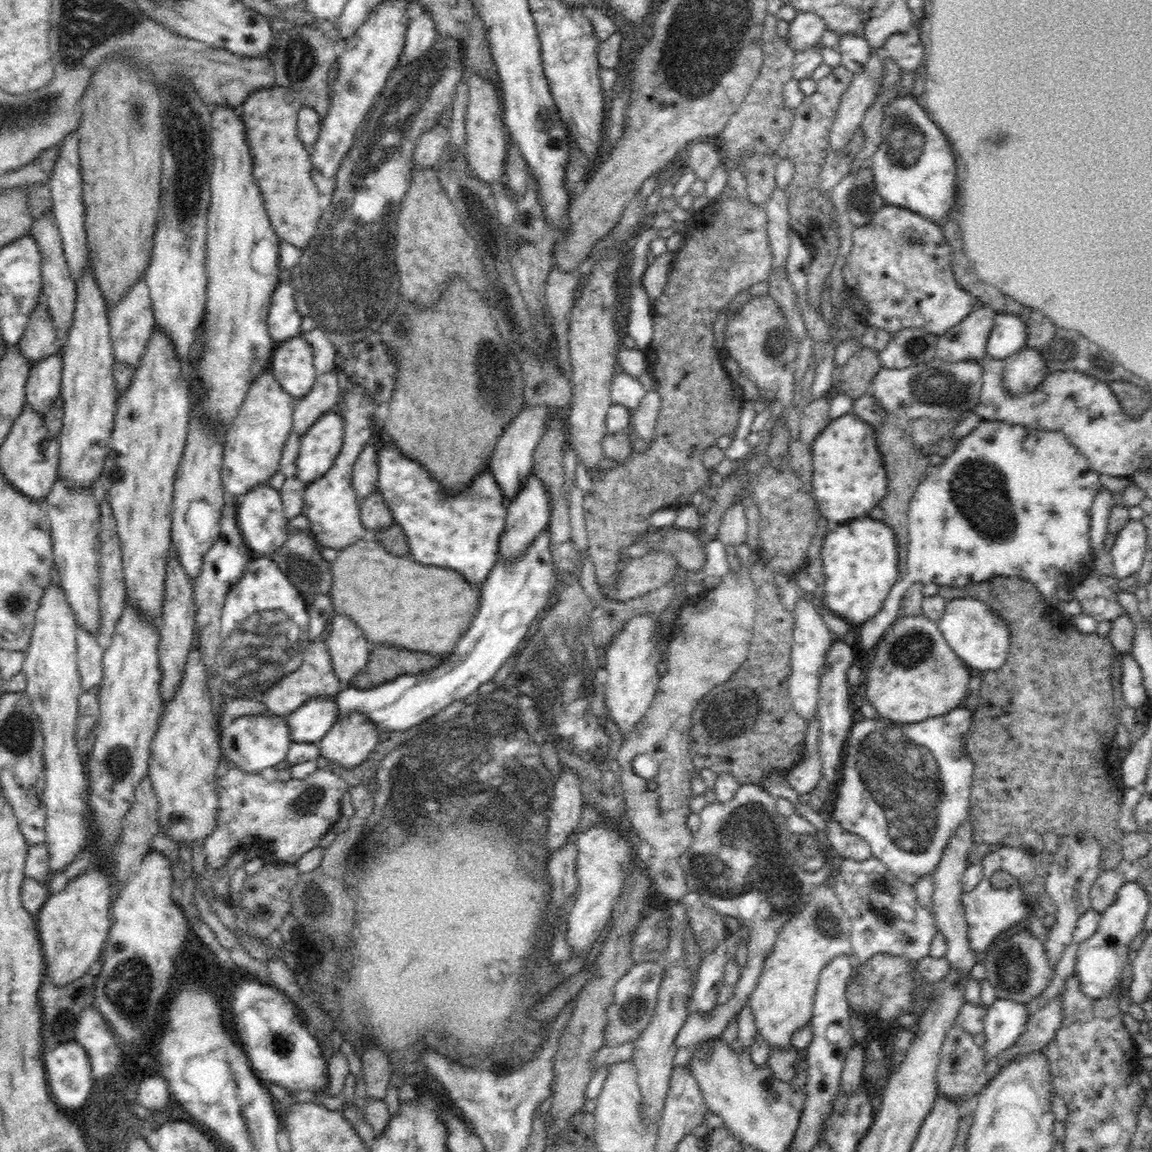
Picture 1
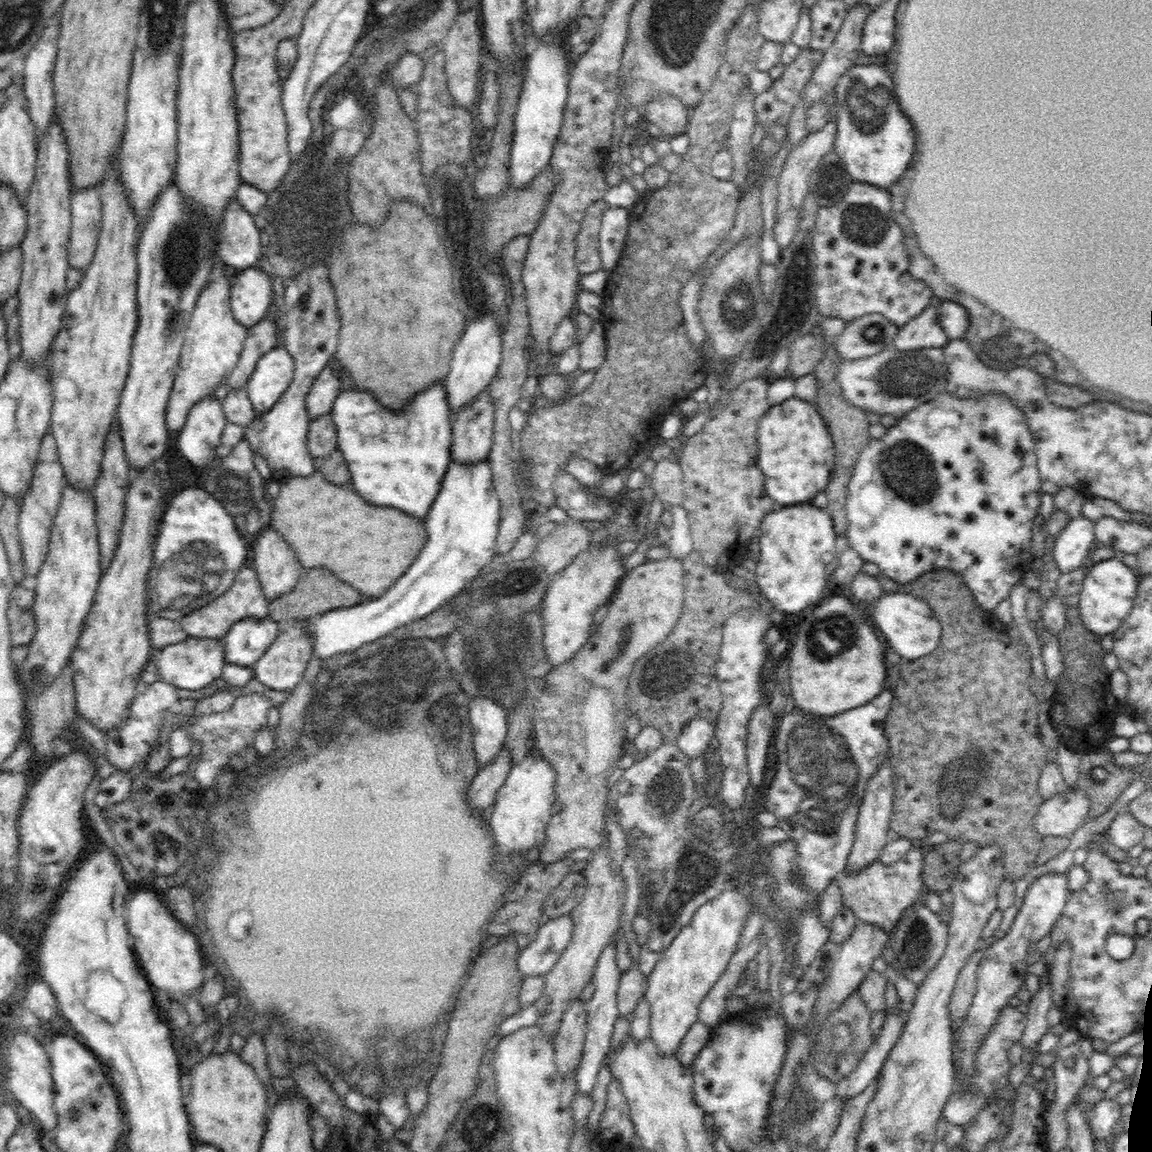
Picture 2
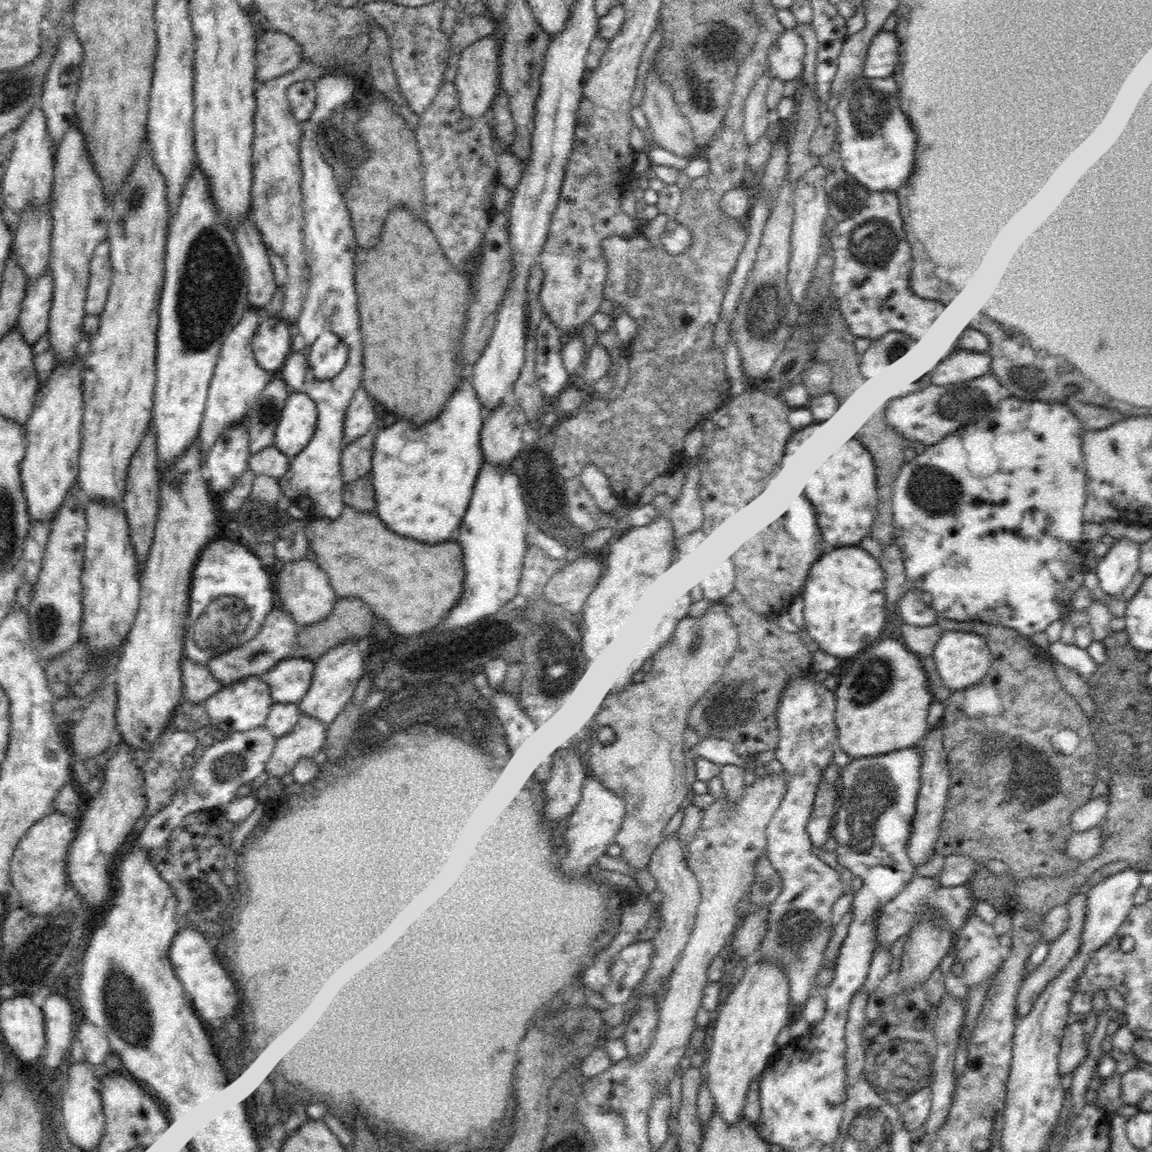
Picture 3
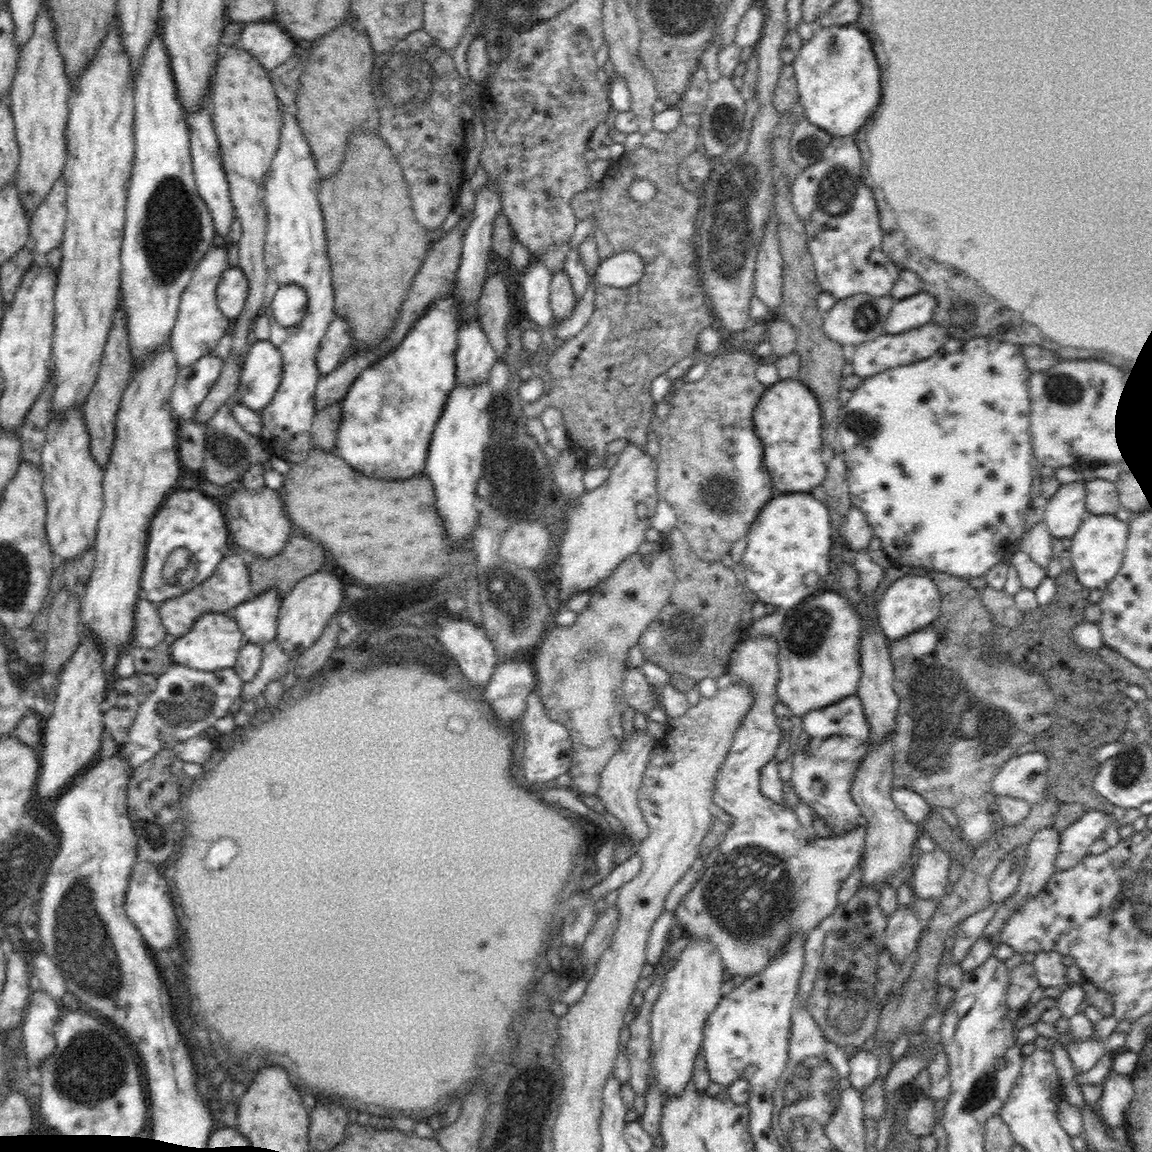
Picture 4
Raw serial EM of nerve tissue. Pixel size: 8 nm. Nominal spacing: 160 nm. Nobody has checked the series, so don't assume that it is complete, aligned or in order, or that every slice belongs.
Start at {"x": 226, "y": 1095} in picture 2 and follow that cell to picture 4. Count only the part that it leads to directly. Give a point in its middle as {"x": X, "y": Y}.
{"x": 271, "y": 1114}

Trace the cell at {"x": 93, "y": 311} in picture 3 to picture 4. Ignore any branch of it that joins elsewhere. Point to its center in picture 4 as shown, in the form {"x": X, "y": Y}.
{"x": 47, "y": 229}

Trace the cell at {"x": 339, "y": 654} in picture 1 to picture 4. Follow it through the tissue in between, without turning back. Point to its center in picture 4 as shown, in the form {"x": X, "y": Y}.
{"x": 258, "y": 520}

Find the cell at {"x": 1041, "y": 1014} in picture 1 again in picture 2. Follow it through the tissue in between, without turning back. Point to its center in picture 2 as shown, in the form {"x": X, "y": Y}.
{"x": 966, "y": 987}

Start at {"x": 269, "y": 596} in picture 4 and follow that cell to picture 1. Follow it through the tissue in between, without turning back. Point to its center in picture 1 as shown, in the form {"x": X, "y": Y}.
{"x": 312, "y": 721}

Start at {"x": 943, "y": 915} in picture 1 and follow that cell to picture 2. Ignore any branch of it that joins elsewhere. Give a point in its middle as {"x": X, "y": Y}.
{"x": 873, "y": 822}

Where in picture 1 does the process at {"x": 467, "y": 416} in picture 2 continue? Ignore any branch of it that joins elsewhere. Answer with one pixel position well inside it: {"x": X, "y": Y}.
{"x": 529, "y": 514}

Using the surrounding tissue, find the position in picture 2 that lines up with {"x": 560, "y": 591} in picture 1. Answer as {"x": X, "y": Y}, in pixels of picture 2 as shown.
{"x": 493, "y": 546}

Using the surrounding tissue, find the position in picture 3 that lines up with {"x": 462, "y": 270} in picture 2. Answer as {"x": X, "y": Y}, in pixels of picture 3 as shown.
{"x": 478, "y": 306}

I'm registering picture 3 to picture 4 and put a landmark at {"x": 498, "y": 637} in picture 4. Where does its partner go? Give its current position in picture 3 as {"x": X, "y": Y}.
{"x": 536, "y": 682}

